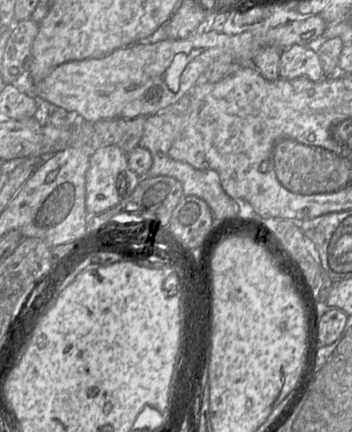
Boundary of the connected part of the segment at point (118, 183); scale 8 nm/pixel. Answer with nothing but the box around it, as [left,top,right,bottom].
[85,145,140,215]

